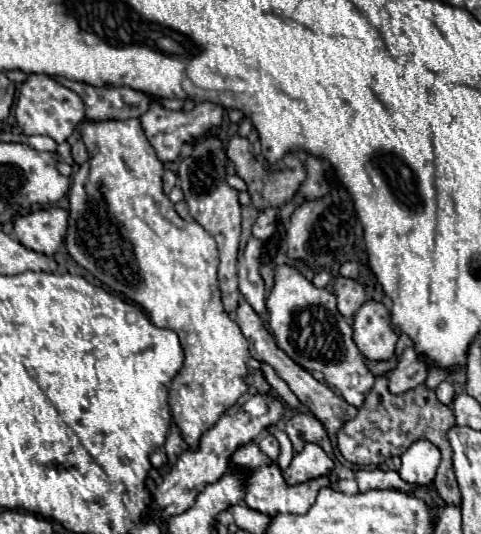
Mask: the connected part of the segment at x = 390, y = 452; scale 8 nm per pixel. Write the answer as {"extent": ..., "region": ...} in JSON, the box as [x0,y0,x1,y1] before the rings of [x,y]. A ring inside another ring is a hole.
{"extent":[338,373,460,505],"region":[[[382,373],[376,377],[374,387],[370,389],[364,405],[358,409],[356,419],[346,423],[338,431],[338,449],[340,453],[358,465],[382,465],[386,459],[400,457],[414,441],[426,439],[434,443],[442,453],[442,463],[434,479],[436,493],[450,505],[460,505],[460,489],[452,469],[452,449],[446,439],[446,431],[454,425],[454,413],[448,405],[442,405],[436,399],[434,389],[428,389],[424,383],[402,393],[392,395],[388,391],[388,375]]]}

